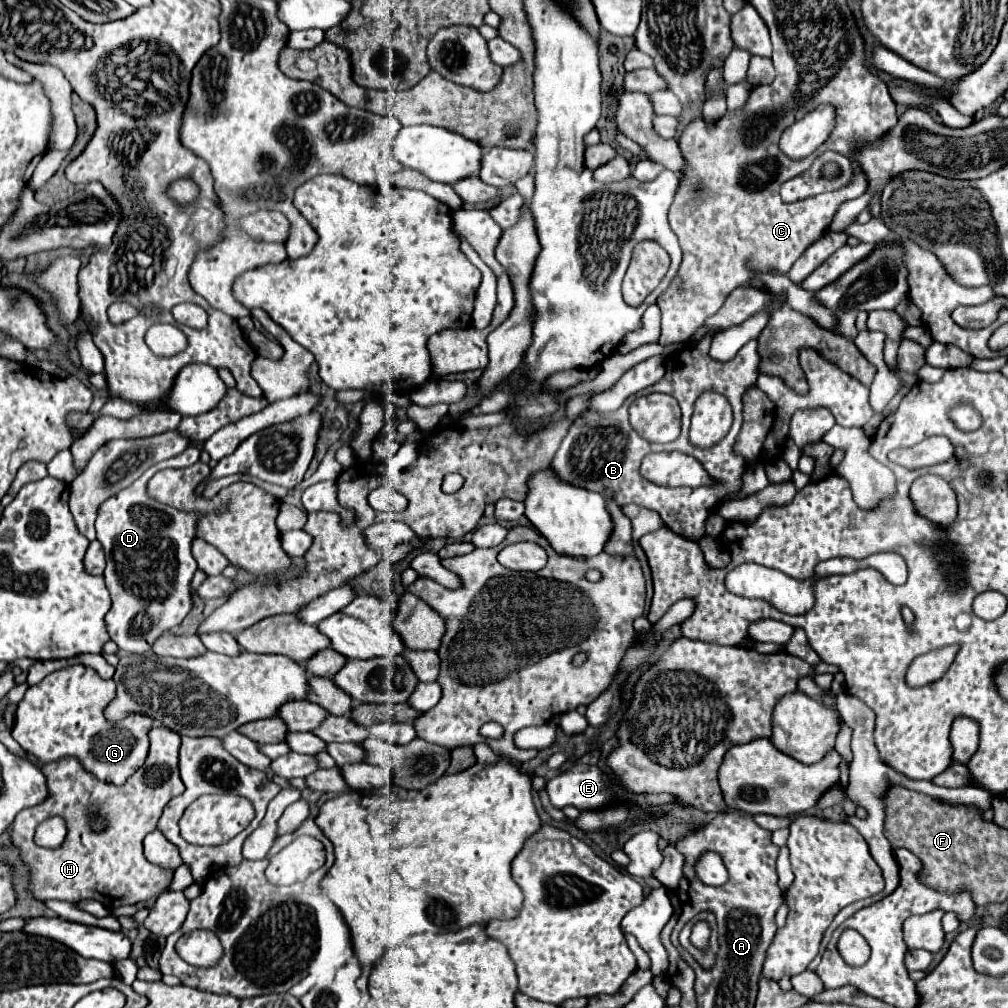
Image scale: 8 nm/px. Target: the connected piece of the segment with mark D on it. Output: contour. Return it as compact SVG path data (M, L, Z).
M190 446L184 450L180 456L174 456L170 460L164 460L152 468L148 468L132 486L120 490L116 496L108 498L98 512L96 520L96 540L102 544L106 552L106 570L104 570L104 580L106 588L112 596L112 608L106 614L106 626L110 638L120 646L120 650L132 652L132 654L144 654L152 648L152 644L166 634L170 628L178 626L186 614L192 610L192 576L196 572L196 560L192 556L192 540L196 538L196 524L204 516L200 512L180 512L172 506L160 504L154 498L148 496L146 484L148 480L164 468L186 468L198 462L200 450Z

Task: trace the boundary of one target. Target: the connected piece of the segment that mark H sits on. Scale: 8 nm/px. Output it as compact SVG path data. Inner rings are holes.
M158 726L150 730L150 752L142 768L128 778L124 786L110 786L92 778L80 768L76 758L64 758L42 766L46 776L48 796L44 802L24 808L12 830L12 842L20 848L22 860L32 870L32 894L40 900L70 900L80 902L94 898L106 908L134 906L144 902L150 908L158 894L168 888L170 870L150 864L142 854L144 836L156 828L164 806L184 792L178 776L178 746L176 732ZM50 816L62 816L68 828L64 842L58 848L42 848L34 842L34 832L40 822ZM88 816L104 816L108 828L94 832L88 828Z

